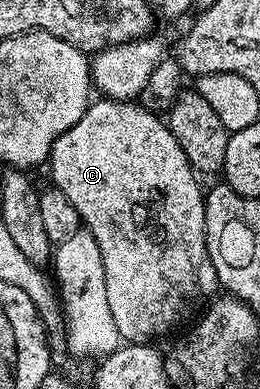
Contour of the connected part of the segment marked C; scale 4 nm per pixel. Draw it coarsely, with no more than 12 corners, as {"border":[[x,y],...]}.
{"border":[[98,99],[52,185],[126,343],[218,291],[206,200],[166,121]]}

